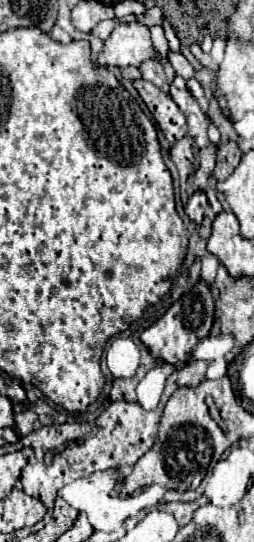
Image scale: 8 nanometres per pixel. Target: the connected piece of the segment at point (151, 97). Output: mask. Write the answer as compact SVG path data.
M137 80L137 82L133 82L133 86L139 92L139 96L143 98L143 102L147 104L157 126L165 134L167 142L171 142L171 144L179 142L187 132L187 122L185 122L185 116L179 110L179 106L173 102L173 98L169 94L161 92L157 86L153 86L147 80Z

